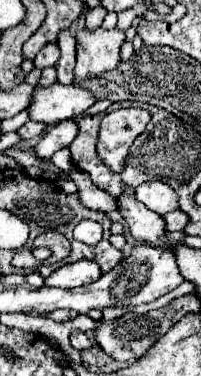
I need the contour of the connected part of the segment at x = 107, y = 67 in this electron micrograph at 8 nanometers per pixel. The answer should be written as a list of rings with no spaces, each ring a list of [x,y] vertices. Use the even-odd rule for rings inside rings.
[[[81,30],[77,34],[77,66],[75,76],[79,80],[97,78],[119,66],[119,48],[125,42],[125,34],[113,30]]]

